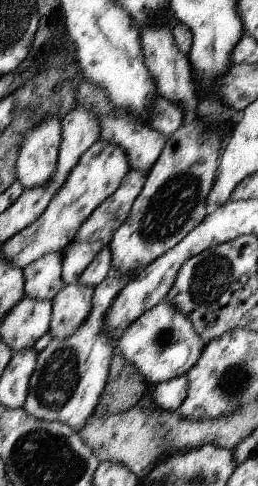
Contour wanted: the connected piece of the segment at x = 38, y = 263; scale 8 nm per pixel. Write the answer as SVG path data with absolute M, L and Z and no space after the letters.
M62 252L48 253L23 269L24 294L51 301L65 286L61 276L63 258Z

